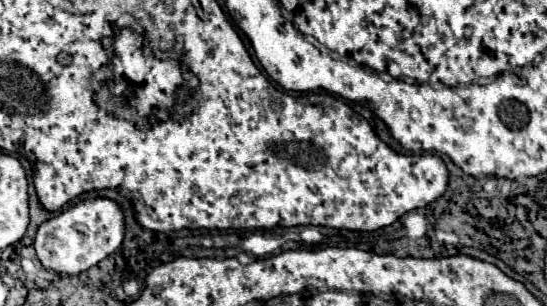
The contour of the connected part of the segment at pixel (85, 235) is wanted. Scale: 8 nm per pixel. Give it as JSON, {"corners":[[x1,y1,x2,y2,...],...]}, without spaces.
{"corners":[[95,198,95,200,83,200,69,210,65,210,63,216,63,232,61,232,61,246,59,254,51,256,51,270,67,276,77,276,91,266,99,264,103,258,113,254,121,242,123,242,123,212,117,202,109,198]]}

